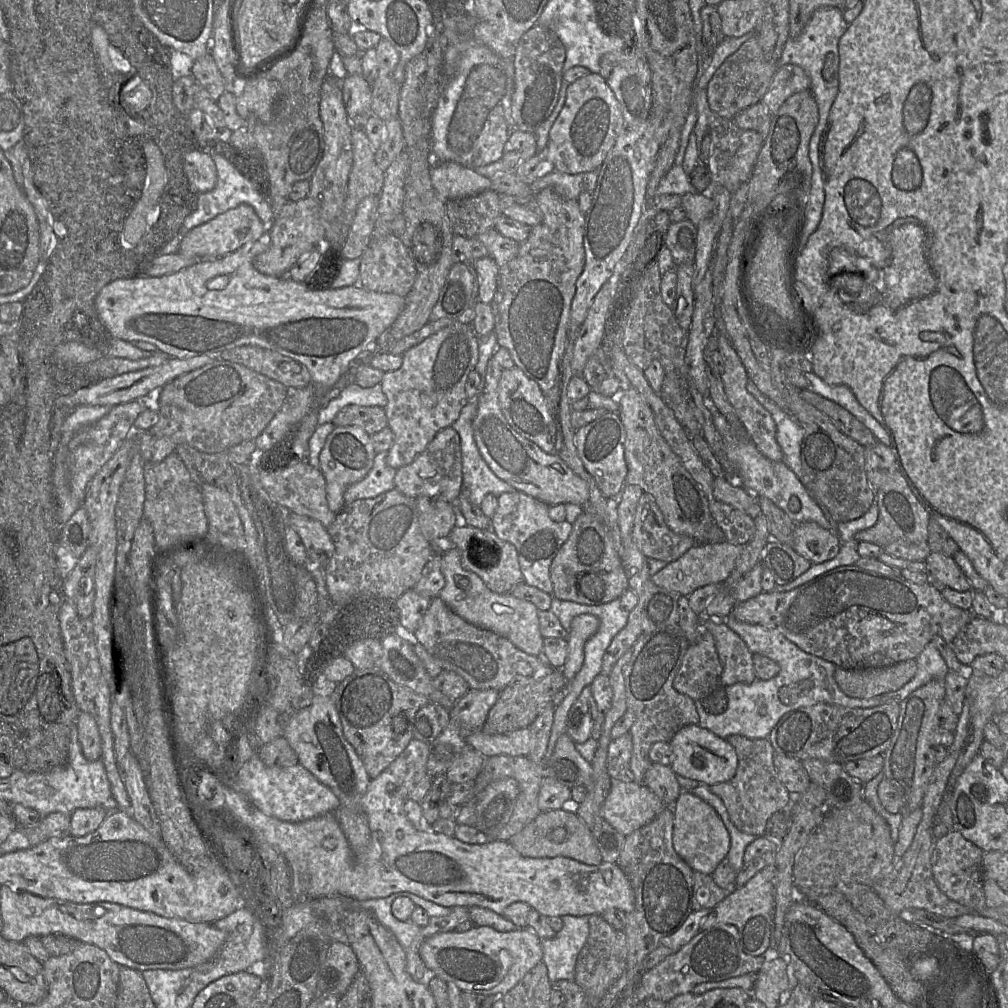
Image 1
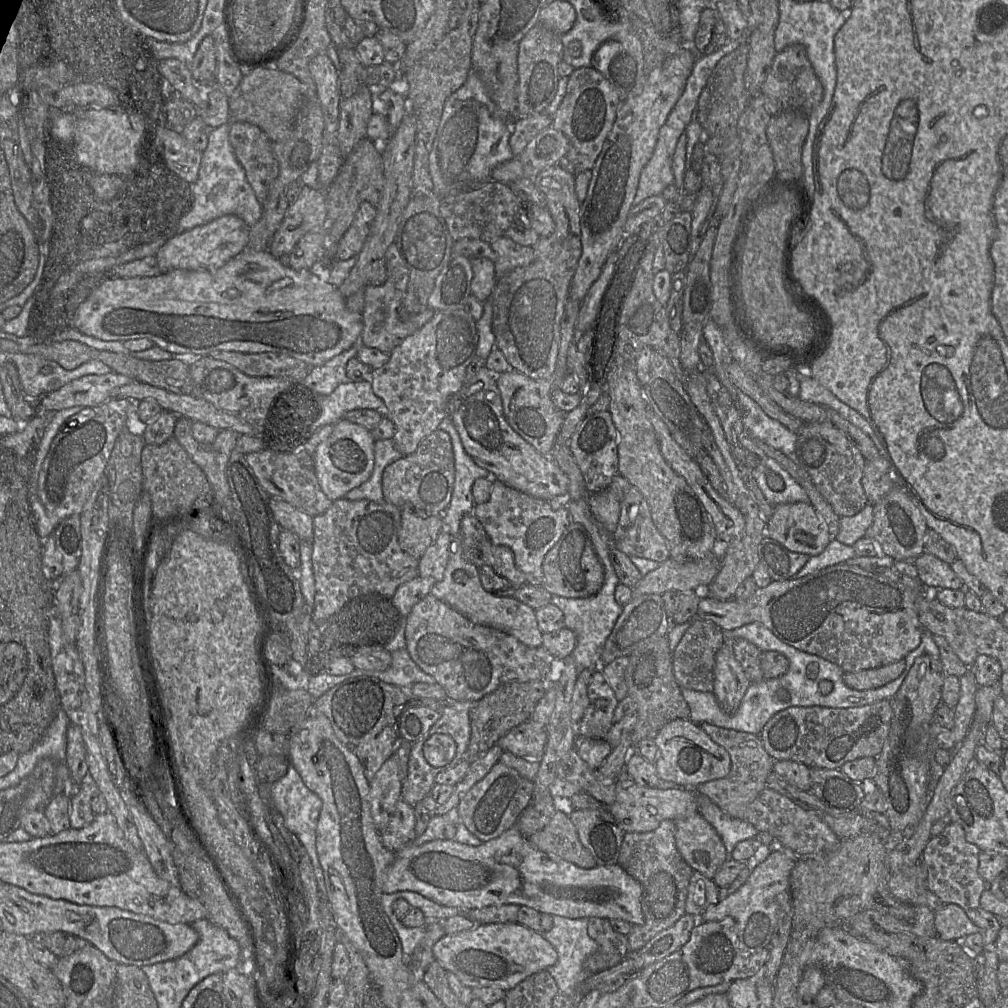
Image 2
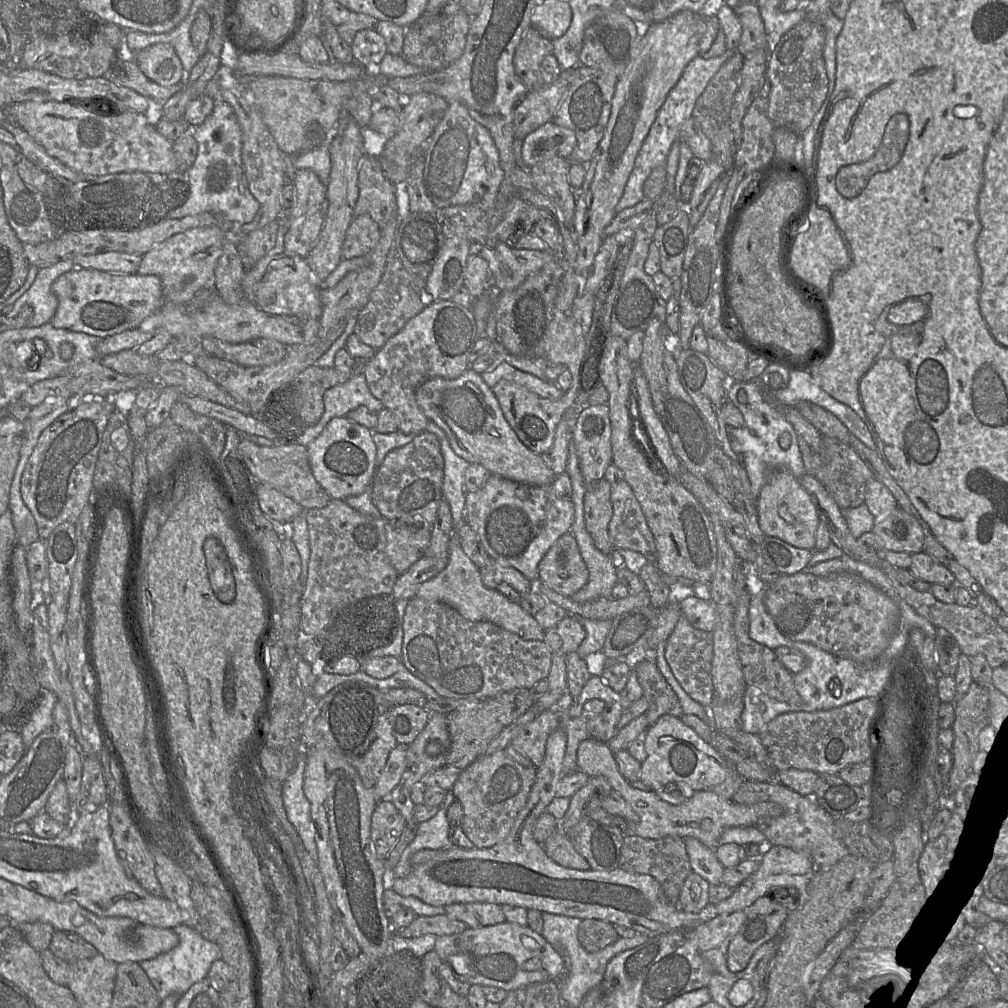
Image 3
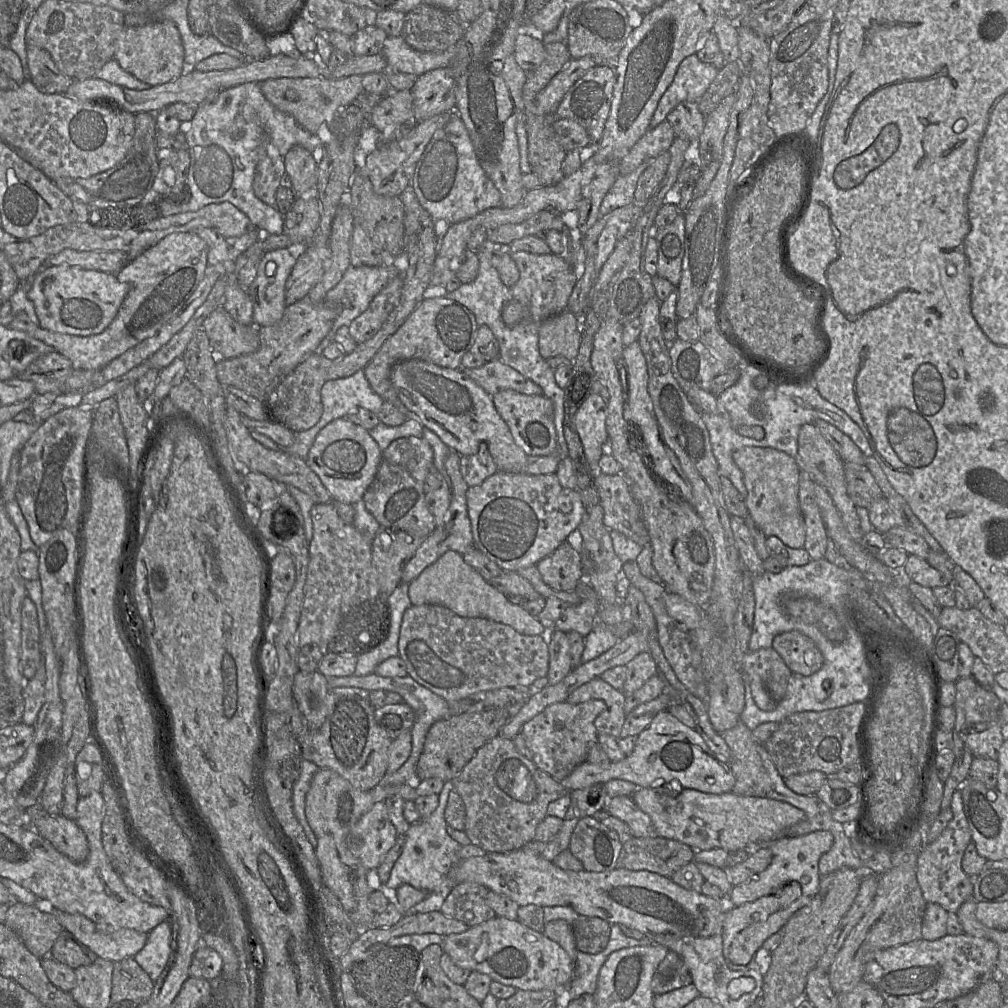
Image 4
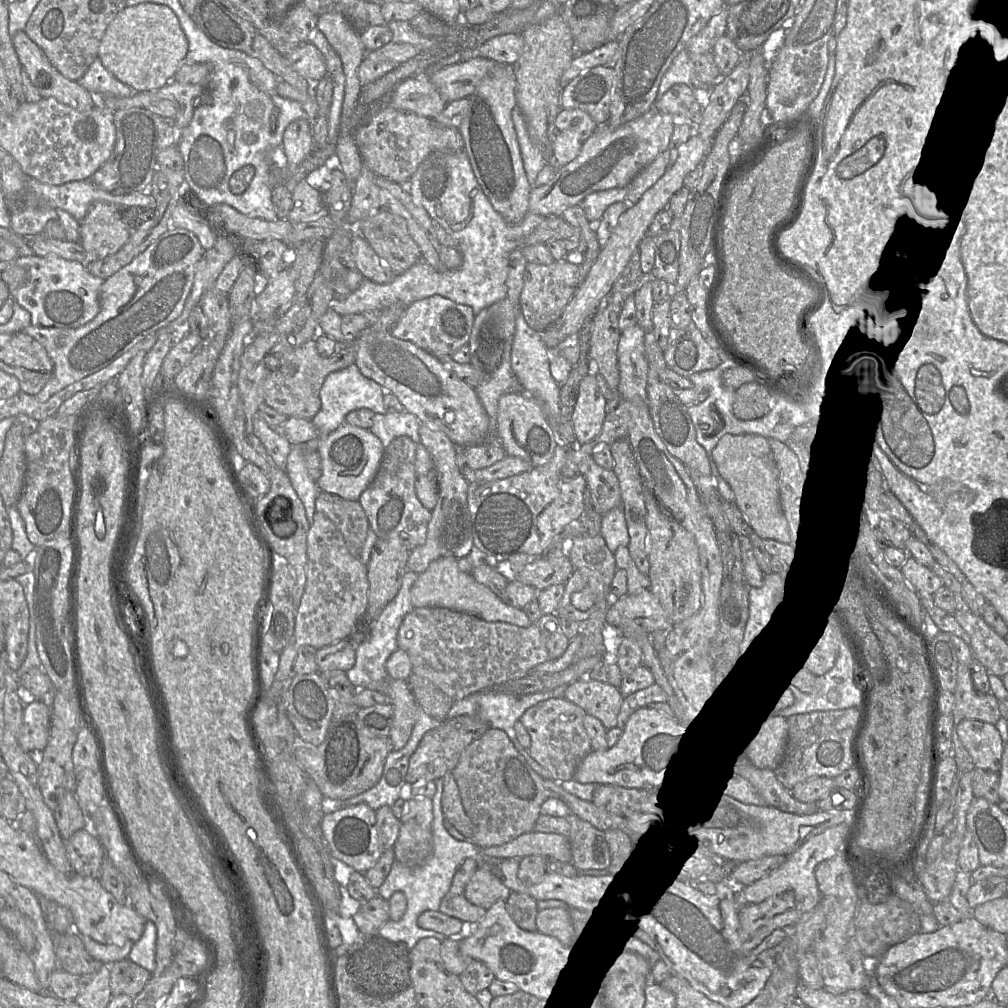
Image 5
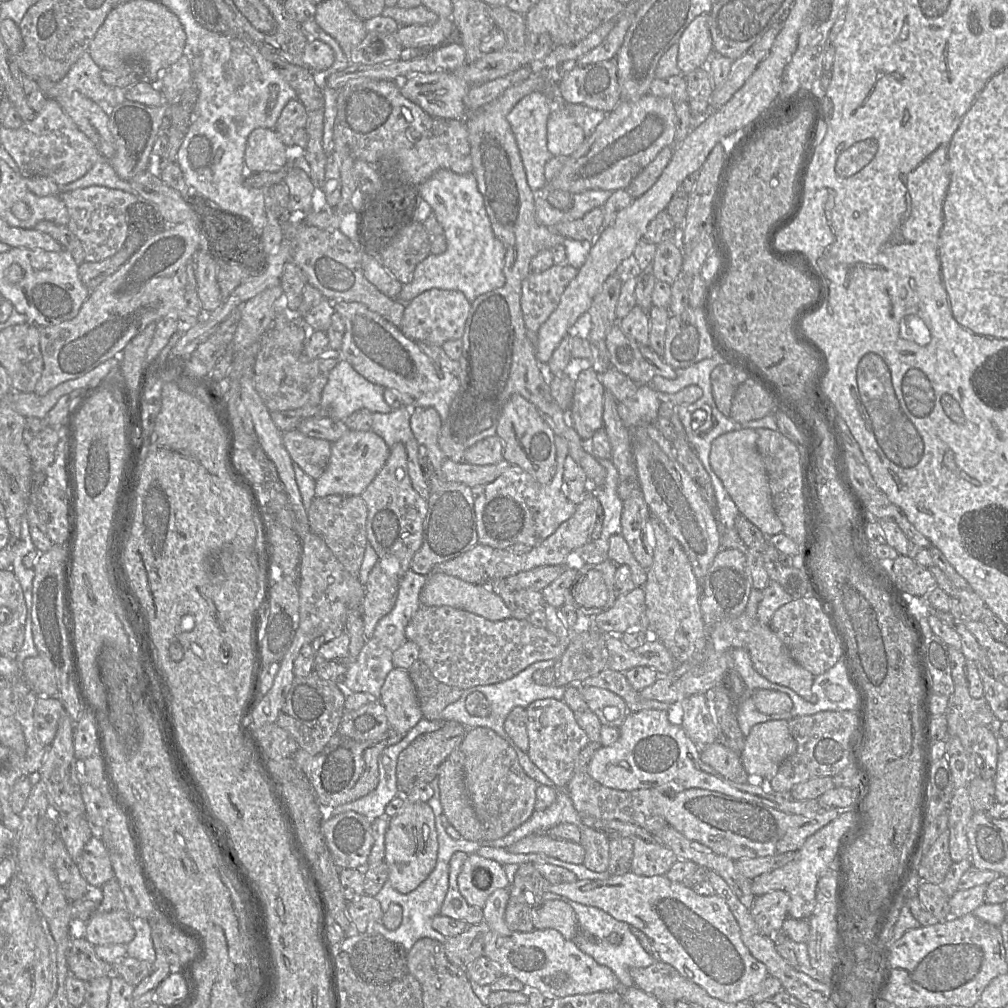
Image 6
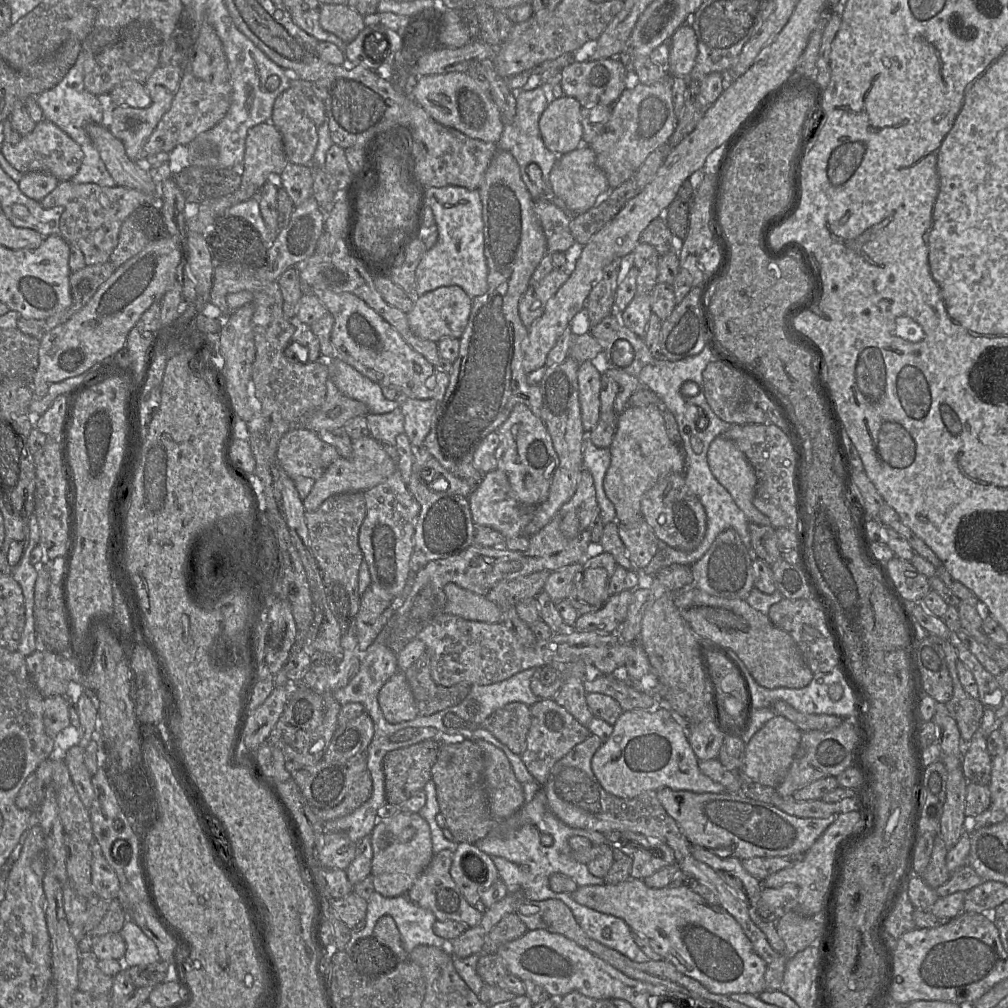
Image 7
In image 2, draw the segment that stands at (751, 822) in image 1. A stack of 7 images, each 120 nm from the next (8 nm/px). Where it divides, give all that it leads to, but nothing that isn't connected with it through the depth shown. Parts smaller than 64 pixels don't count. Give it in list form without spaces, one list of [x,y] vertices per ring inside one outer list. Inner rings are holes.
[[[706,722],[699,726],[715,743],[727,750],[731,768],[726,777],[703,783],[696,788],[696,792],[708,797],[730,817],[745,819],[748,806],[767,788],[766,780],[773,772],[775,760],[765,751],[759,735],[721,728]]]

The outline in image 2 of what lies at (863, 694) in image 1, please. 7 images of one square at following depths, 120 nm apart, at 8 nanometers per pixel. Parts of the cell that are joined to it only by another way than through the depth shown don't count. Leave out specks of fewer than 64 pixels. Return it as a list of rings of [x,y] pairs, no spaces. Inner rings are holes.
[[[904,659],[874,669],[845,673],[844,683],[855,690],[876,689],[897,679],[905,669]]]

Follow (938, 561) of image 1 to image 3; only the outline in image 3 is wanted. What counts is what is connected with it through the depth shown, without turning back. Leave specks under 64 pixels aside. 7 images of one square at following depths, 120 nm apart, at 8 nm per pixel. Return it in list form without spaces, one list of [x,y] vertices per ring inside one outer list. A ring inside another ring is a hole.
[[[925,552],[912,554],[911,558],[912,562],[909,571],[917,578],[931,585],[950,586],[957,584],[957,580],[951,570]]]

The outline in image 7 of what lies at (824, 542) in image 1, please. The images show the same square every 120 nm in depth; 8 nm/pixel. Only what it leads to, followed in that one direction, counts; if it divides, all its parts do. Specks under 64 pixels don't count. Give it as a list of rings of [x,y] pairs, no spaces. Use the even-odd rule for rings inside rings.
[[[716,437],[707,453],[709,468],[717,481],[730,493],[750,523],[771,525],[770,519],[753,504],[757,478],[753,466],[735,441]]]

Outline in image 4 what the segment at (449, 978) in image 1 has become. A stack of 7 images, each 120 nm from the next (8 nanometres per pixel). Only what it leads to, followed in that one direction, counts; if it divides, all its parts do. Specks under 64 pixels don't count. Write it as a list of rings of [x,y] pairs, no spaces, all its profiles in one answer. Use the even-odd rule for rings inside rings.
[[[495,916],[481,924],[468,927],[464,932],[445,936],[440,946],[456,966],[468,971],[487,974],[492,980],[513,986],[519,990],[549,989],[562,991],[574,976],[575,963],[567,952],[543,932],[533,930],[521,924],[517,919],[511,920]]]

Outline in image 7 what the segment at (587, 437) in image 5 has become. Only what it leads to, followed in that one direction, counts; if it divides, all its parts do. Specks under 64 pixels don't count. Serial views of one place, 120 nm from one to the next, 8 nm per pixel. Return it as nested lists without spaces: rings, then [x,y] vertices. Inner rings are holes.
[[[594,359],[579,364],[579,403],[585,435],[588,435],[600,420],[601,377],[604,368],[600,362],[599,359]]]

